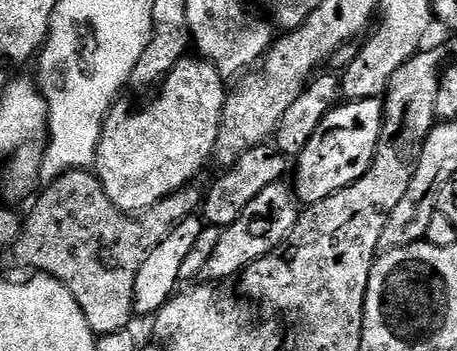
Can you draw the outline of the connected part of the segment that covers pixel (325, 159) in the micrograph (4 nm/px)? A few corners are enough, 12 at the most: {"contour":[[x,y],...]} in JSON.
{"contour":[[383,101],[342,102],[296,157],[294,195],[320,202],[364,178]]}

